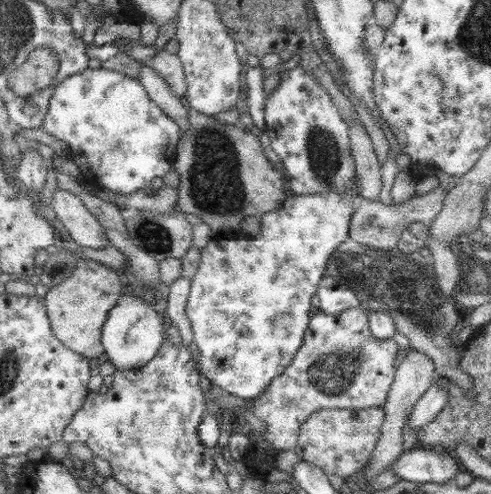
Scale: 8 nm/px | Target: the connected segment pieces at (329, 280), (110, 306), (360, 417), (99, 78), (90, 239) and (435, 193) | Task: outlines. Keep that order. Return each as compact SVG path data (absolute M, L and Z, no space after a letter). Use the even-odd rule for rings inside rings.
M330 276L322 278L316 294L320 300L318 310L324 311L326 314L336 315L348 308L361 306L358 296L352 289L346 288Z
M80 259L72 276L50 288L46 296L48 312L51 315L55 333L71 350L90 359L107 354L103 343L103 330L111 312L119 305L124 294L120 271L113 270L92 259Z
M384 408L370 409L322 409L310 414L300 425L296 446L296 456L319 466L327 474L343 478L355 478L369 463L376 443L380 438L380 428L384 420Z
M103 67L98 70L88 68L58 86L43 130L70 146L76 154L74 162L86 181L126 194L154 184L156 178L163 179L177 168L179 145L184 136L180 124L151 98L140 78L132 78L121 71L106 70Z
M58 187L52 203L58 218L74 238L74 244L96 250L104 250L113 245L104 225L80 196Z
M438 185L427 194L414 195L410 200L389 206L381 201L370 200L358 195L353 203L353 214L349 223L349 238L360 242L360 244L366 244L366 247L368 246L372 250L394 250L402 232L408 230L410 224L421 222L429 226L434 221L434 218L443 210L446 194L446 190Z

